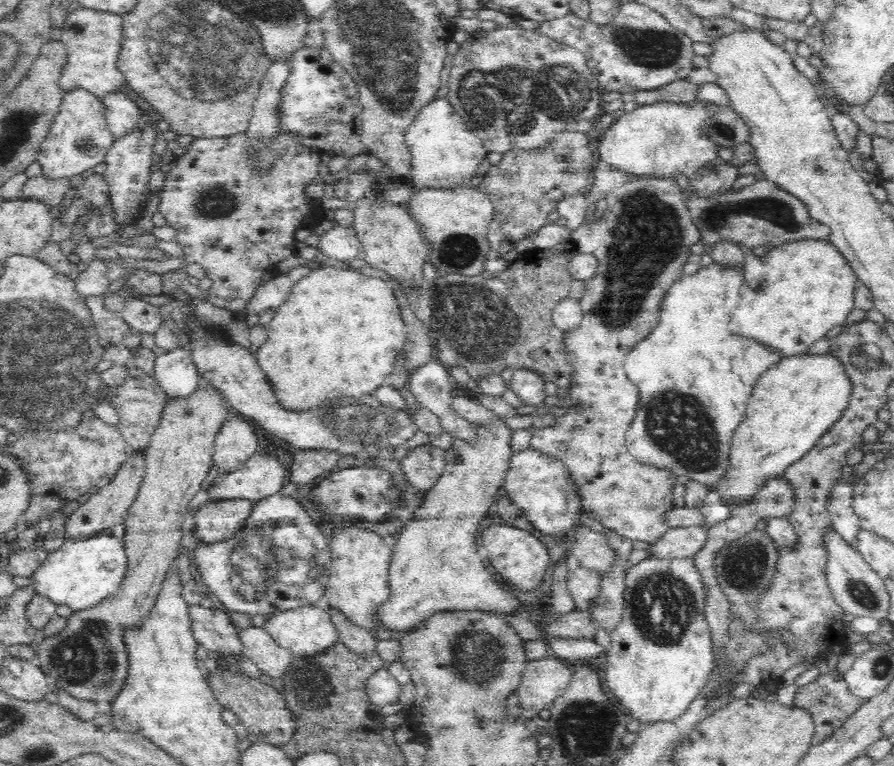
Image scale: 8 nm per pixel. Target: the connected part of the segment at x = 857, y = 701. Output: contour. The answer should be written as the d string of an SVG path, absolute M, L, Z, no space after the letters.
M836 668L825 675L818 676L813 682L797 687L792 707L804 709L810 713L814 721L814 735L811 746L818 746L826 741L832 733L844 724L867 700L852 695L848 683L843 679L843 674Z

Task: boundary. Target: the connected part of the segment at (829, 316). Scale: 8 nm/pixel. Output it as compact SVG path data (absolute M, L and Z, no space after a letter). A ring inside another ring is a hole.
M804 236L800 240L786 241L780 246L771 247L764 256L756 256L752 248L747 248L744 260L748 264L748 284L741 302L731 314L733 326L774 349L780 349L785 356L803 354L832 328L841 326L850 312L856 309L856 292L860 288L860 280L843 254L828 239Z

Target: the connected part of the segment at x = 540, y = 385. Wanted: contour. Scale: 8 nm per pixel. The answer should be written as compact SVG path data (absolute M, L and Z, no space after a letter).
M530 368L513 369L513 377L509 388L526 405L547 403L546 382L544 377Z

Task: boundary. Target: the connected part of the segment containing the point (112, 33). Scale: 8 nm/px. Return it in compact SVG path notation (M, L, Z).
M80 7L74 9L64 20L61 38L67 44L69 54L59 83L64 91L80 85L99 97L116 90L125 83L124 73L118 68L118 60L124 38L124 17L116 12Z

